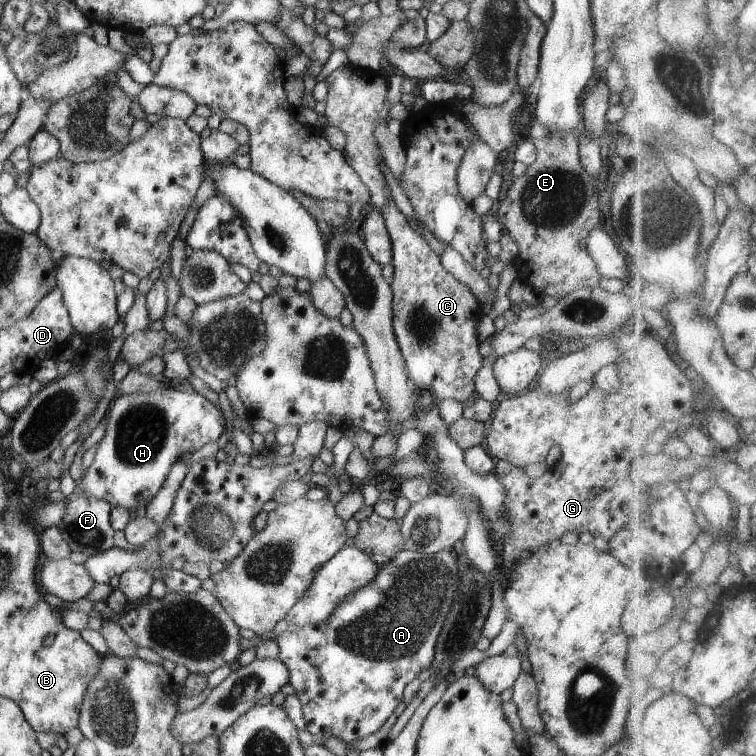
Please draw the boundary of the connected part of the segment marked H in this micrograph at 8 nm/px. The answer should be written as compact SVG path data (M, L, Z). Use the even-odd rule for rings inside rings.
M171 386L148 394L120 394L114 403L108 405L105 414L106 418L101 422L106 427L106 432L97 445L92 464L80 479L78 490L88 498L106 500L113 507L128 510L146 506L154 498L176 460L186 458L208 442L216 442L225 432L225 419L222 418L220 408L216 408L210 400L206 400L197 392L180 392Z

